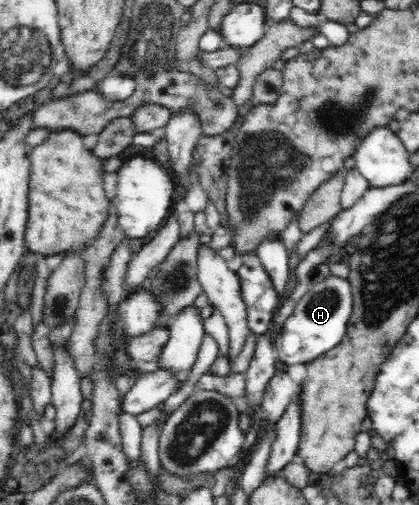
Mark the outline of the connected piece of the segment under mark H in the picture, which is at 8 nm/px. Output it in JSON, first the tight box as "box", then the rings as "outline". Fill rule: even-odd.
{"box":[275,275,353,367],"outline":[[[330,275],[320,282],[312,282],[310,288],[295,303],[293,314],[286,319],[282,332],[277,336],[275,346],[279,350],[279,361],[287,367],[300,363],[307,365],[327,351],[335,349],[347,333],[347,324],[352,311],[353,292],[347,278]]]}

